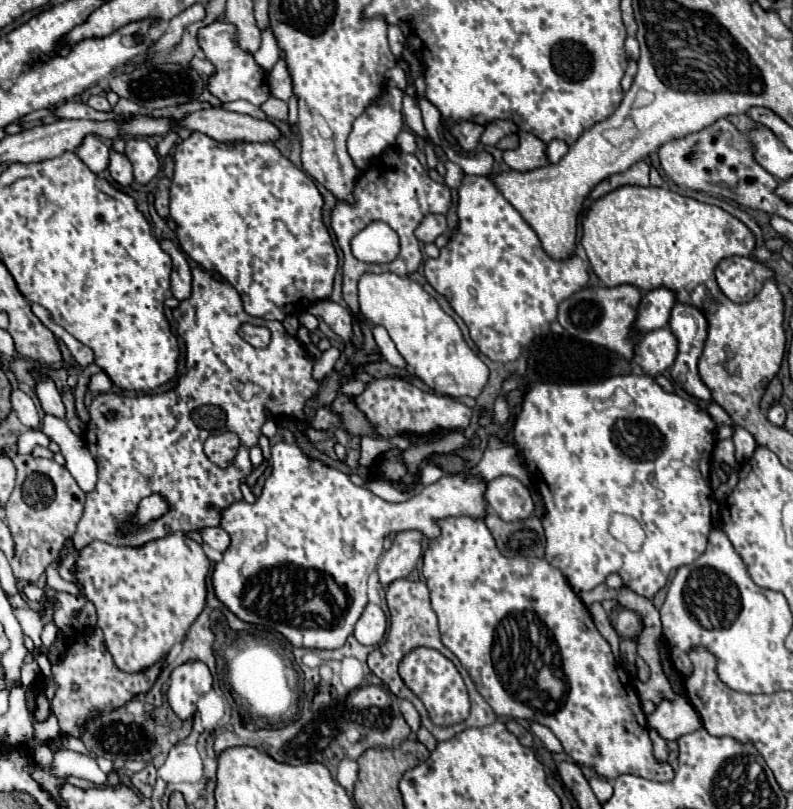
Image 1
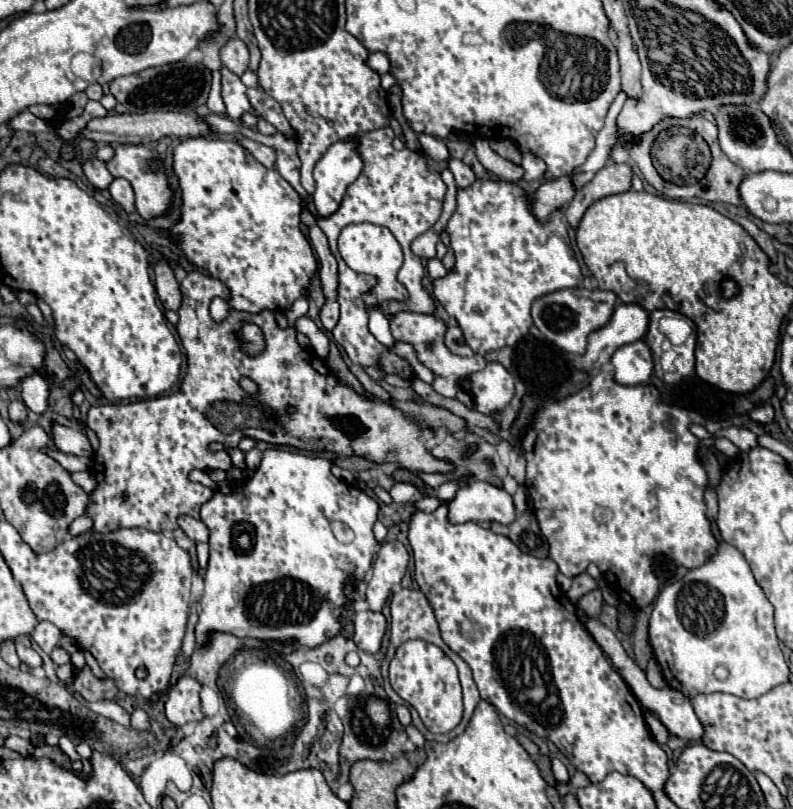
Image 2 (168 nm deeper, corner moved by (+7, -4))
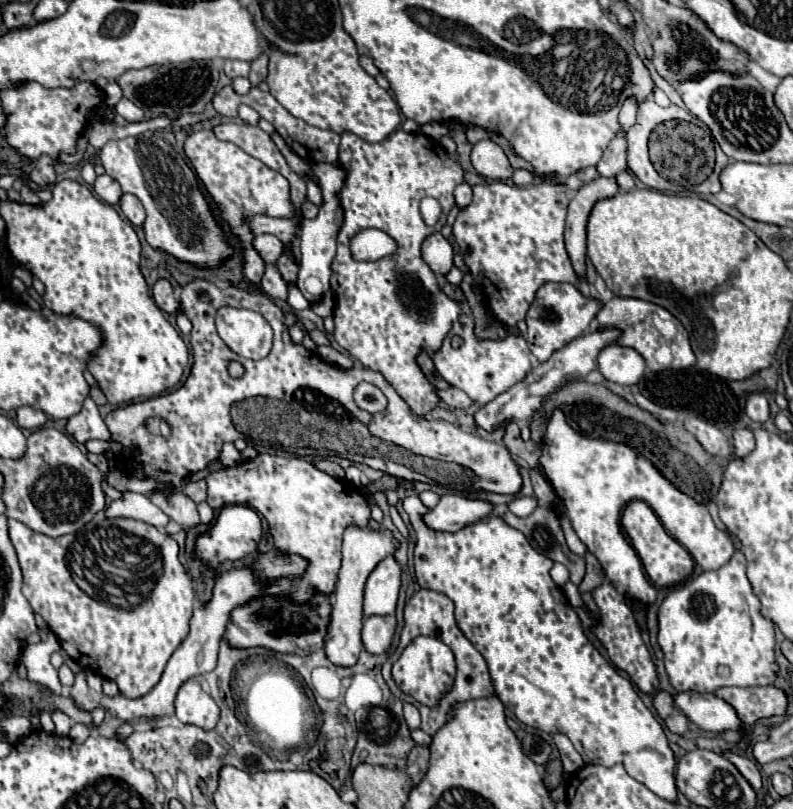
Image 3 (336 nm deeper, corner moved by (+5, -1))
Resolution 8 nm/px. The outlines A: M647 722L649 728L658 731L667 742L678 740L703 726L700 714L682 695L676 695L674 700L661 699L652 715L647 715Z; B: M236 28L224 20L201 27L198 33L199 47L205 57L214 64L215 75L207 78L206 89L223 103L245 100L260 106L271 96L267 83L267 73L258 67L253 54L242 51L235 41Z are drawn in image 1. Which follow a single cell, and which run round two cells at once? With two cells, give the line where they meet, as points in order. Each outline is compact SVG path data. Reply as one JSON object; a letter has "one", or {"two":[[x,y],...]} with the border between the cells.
{"A":"one","B":"one"}

